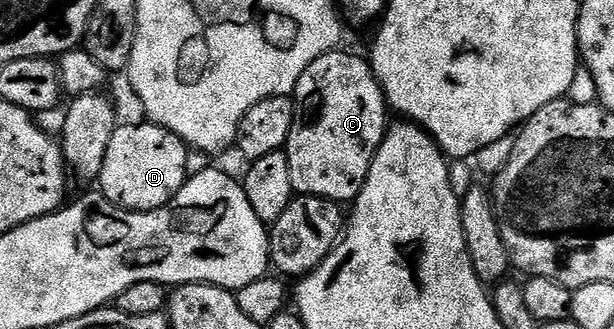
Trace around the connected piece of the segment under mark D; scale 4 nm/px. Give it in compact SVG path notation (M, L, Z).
M121 123L117 127L114 138L110 138L106 162L102 162L98 177L99 191L105 198L129 212L153 212L166 206L175 198L178 190L182 190L184 181L190 175L188 145L162 126L143 123Z

